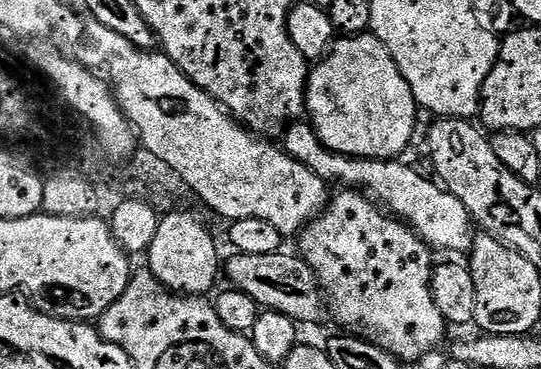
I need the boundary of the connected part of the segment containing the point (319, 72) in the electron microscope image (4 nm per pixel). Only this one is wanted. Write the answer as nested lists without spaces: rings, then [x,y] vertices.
[[[366,31],[356,35],[345,35],[340,39],[334,40],[333,48],[310,68],[309,81],[305,85],[305,107],[307,110],[307,120],[313,126],[313,130],[319,135],[319,139],[326,147],[336,153],[342,153],[348,157],[366,157],[376,161],[392,161],[400,158],[402,156],[401,152],[413,145],[412,133],[415,131],[416,113],[419,108],[417,100],[407,83],[407,79],[403,79],[403,71],[399,71],[395,59],[391,59],[387,47],[383,47],[381,40],[373,36],[372,32]]]

